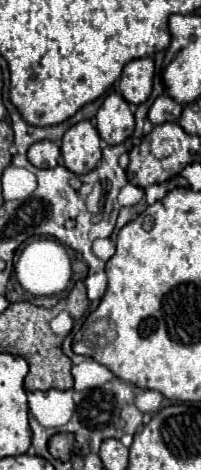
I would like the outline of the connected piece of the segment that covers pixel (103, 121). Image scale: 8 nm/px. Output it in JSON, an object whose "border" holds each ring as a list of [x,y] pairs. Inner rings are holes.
{"border":[[[109,93],[97,111],[97,131],[109,145],[119,145],[133,135],[135,117],[119,93]]]}

